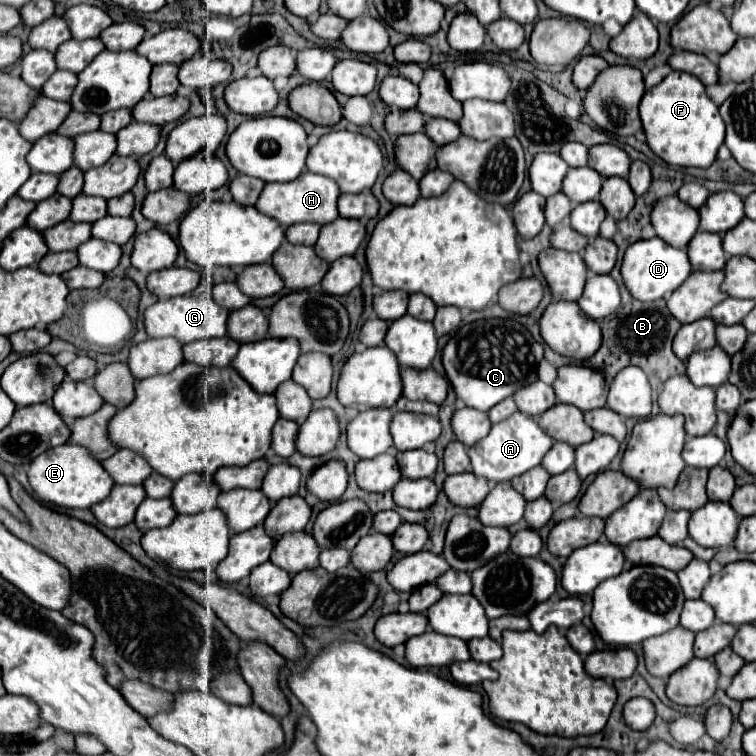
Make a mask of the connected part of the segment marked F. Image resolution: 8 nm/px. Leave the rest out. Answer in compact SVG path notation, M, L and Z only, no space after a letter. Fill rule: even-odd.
M672 70L658 86L650 88L642 96L640 118L648 146L664 162L674 166L708 168L724 142L724 120L718 106L706 94L704 84L686 72Z

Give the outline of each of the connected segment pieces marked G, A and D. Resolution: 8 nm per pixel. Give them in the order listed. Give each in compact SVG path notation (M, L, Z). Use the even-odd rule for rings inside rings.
M176 296L168 300L158 300L154 306L150 306L144 312L144 324L150 338L164 338L174 336L182 344L202 340L202 338L222 338L226 336L226 322L228 322L228 310L218 306L212 296Z
M516 412L514 416L494 424L486 438L470 446L468 456L472 460L472 472L476 476L482 476L490 482L502 482L502 480L512 480L514 476L520 476L532 470L534 466L540 466L542 458L552 448L552 444L554 440L546 432L542 432L542 428L532 416L524 412Z
M658 236L630 244L624 254L624 260L622 260L624 284L630 290L630 294L642 302L652 302L652 300L672 294L676 288L680 288L684 284L684 280L690 274L692 274L692 266L690 266L686 250L674 248Z

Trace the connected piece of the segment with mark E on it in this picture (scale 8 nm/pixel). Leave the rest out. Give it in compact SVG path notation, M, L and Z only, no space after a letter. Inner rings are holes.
M70 442L38 456L30 464L28 480L42 500L62 508L90 508L102 502L114 488L114 478L104 470L102 462L96 460L88 448Z

